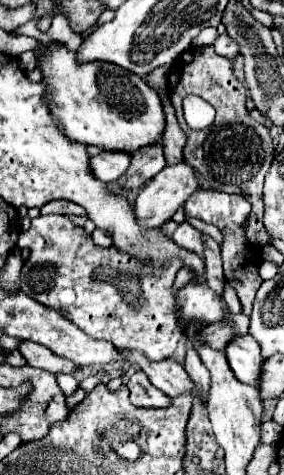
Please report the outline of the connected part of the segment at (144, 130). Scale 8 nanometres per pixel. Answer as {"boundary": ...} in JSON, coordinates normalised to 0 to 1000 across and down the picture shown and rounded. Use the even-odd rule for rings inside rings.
{"boundary":[[[173,93],[158,101],[173,109],[130,126],[151,147],[151,173],[165,173],[180,194],[165,198],[173,232],[250,295],[363,316],[475,320],[567,291],[581,240],[553,194],[504,164],[377,131],[271,135],[264,109],[222,93]]]}

